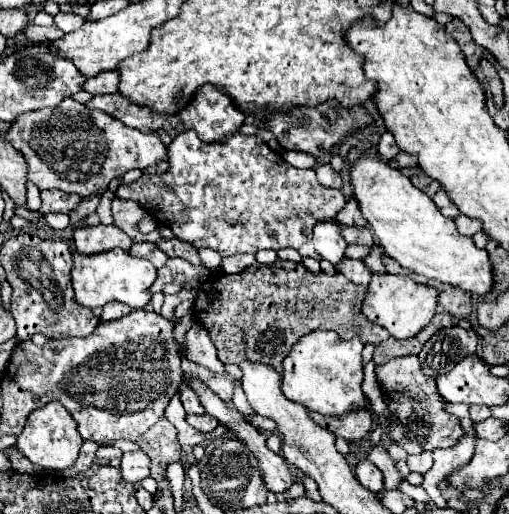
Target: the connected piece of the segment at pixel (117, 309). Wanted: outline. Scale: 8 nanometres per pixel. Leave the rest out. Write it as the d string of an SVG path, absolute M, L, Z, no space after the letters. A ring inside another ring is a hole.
M108 303L104 305L104 313L102 313L102 321L114 321L114 319L120 319L124 315L128 315L132 309L122 305L122 303Z

